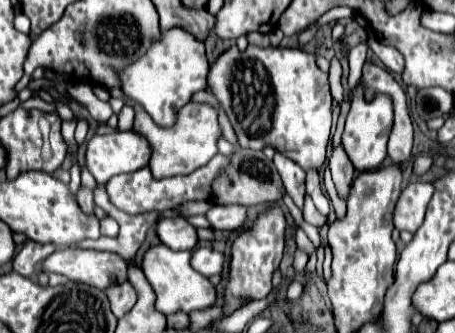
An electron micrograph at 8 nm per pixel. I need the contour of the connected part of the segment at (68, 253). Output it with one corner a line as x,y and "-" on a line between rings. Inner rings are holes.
65,247
53,251
45,263
45,273
59,273
71,281
87,283
97,289
107,289
115,283
127,281
127,267
133,261
123,259
111,251
95,251
81,247

